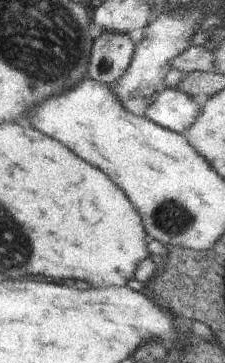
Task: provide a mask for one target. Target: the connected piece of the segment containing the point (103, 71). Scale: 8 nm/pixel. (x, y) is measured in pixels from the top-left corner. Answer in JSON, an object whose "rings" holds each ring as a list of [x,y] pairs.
{"rings":[[[101,32],[92,46],[88,78],[105,85],[116,84],[129,69],[135,46],[126,33]]]}

